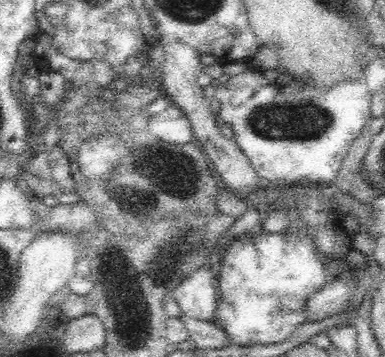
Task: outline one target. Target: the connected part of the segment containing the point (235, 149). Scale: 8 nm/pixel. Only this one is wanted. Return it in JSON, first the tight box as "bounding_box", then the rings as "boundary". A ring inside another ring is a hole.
{"bounding_box":[159,42,264,196],"boundary":[[[167,42],[163,50],[164,57],[159,70],[163,81],[161,87],[163,95],[170,99],[171,104],[178,106],[190,120],[194,140],[198,139],[202,143],[204,153],[210,157],[210,161],[218,169],[221,185],[241,196],[261,188],[264,184],[252,169],[250,160],[242,153],[234,137],[227,139],[220,132],[218,115],[210,109],[210,99],[204,94],[203,87],[198,84],[198,74],[203,71],[200,61],[201,54],[180,42]]]}

